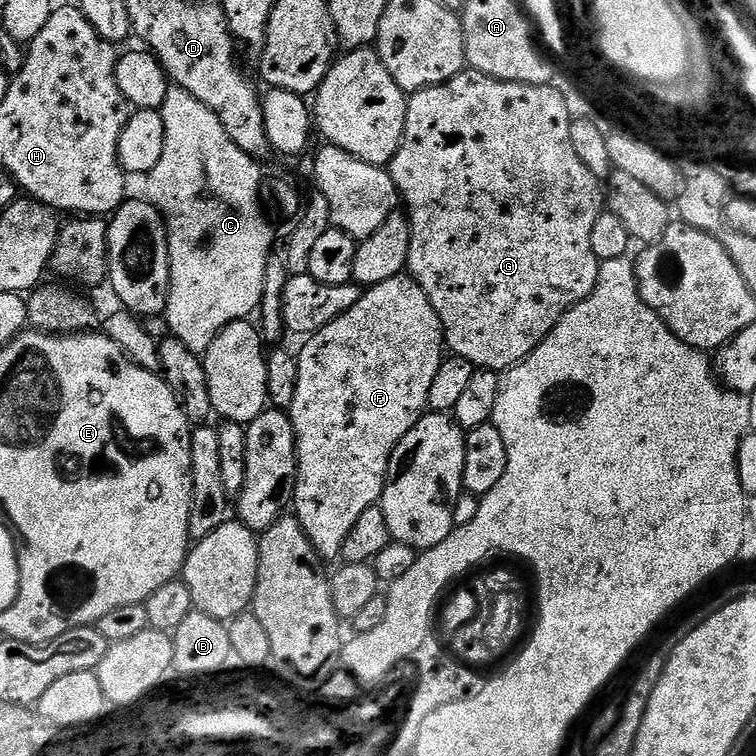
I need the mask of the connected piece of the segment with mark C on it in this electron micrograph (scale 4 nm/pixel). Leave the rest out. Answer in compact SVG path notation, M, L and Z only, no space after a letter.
M172 86L169 87L166 94L166 102L158 111L166 126L166 142L162 146L162 158L158 158L158 166L154 166L154 170L147 173L148 192L146 192L146 196L159 208L164 216L164 225L168 228L170 287L168 287L168 305L163 316L168 320L175 340L182 342L182 346L186 346L186 350L202 354L208 349L210 342L214 342L214 338L218 338L222 329L230 326L230 322L249 319L253 315L251 312L259 306L260 299L264 296L264 279L268 276L268 255L272 252L273 221L266 211L265 201L264 204L260 201L260 187L264 184L264 176L260 173L259 166L256 165L259 164L257 157L251 156L249 152L243 152L232 141L230 134L226 134L226 126L222 126L222 122L218 122L218 114L214 114L214 110L210 110L210 106L200 102L194 94L190 94L177 86Z

